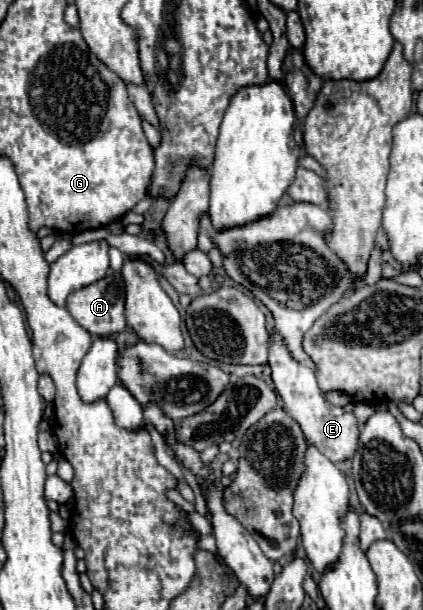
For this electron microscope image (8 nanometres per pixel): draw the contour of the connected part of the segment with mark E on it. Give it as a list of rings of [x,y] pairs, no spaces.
[[[274,334],[270,338],[270,360],[268,360],[268,364],[272,368],[272,380],[274,380],[278,394],[282,396],[284,408],[292,414],[292,418],[296,422],[300,422],[308,442],[312,446],[316,446],[332,462],[342,462],[342,460],[352,458],[356,448],[358,448],[358,434],[360,434],[360,422],[354,416],[354,412],[348,412],[344,408],[336,408],[326,400],[324,392],[318,388],[314,372],[310,368],[302,366],[300,362],[296,362],[288,354],[288,350],[284,350],[284,344],[280,342],[278,334]]]

